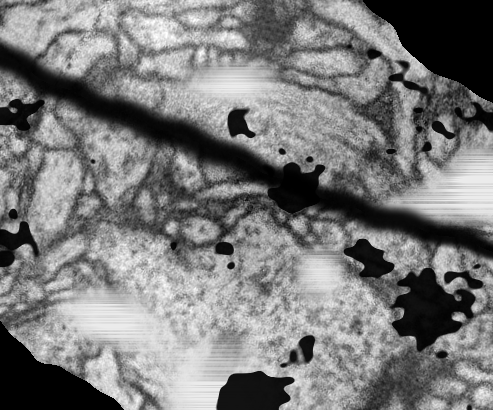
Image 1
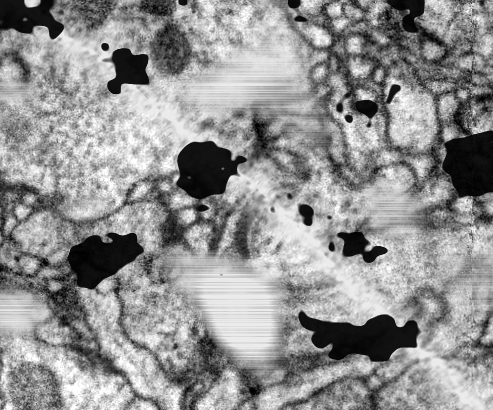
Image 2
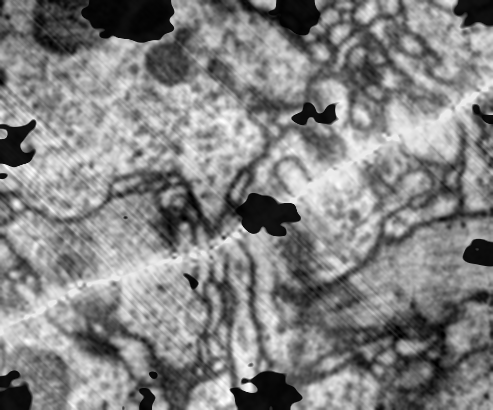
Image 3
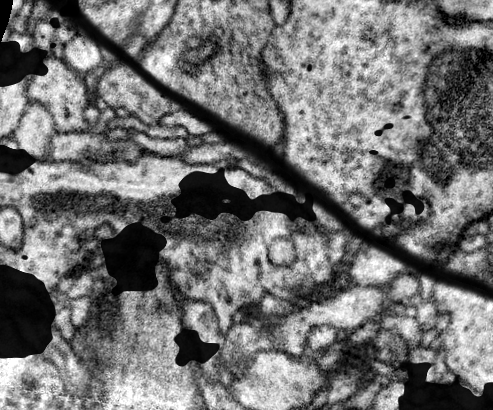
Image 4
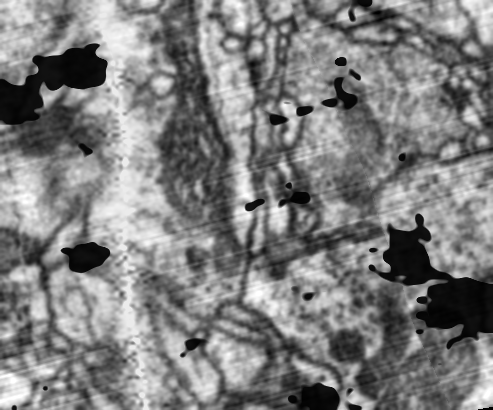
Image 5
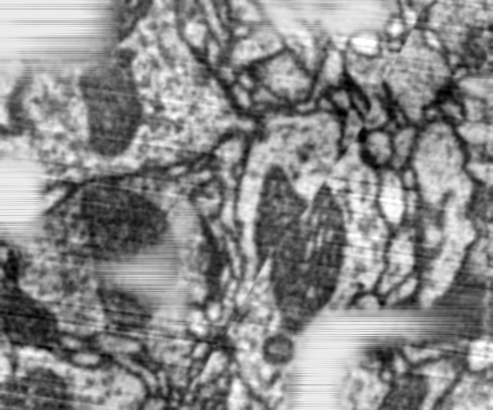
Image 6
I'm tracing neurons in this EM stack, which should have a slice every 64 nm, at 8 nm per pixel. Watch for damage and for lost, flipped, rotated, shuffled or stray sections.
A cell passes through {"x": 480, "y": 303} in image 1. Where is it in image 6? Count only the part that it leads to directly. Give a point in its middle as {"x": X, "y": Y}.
{"x": 126, "y": 257}

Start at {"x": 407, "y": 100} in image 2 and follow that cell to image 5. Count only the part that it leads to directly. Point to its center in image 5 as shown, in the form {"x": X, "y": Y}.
{"x": 80, "y": 306}

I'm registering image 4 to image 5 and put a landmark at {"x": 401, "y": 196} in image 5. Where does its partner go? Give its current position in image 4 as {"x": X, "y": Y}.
{"x": 302, "y": 81}

